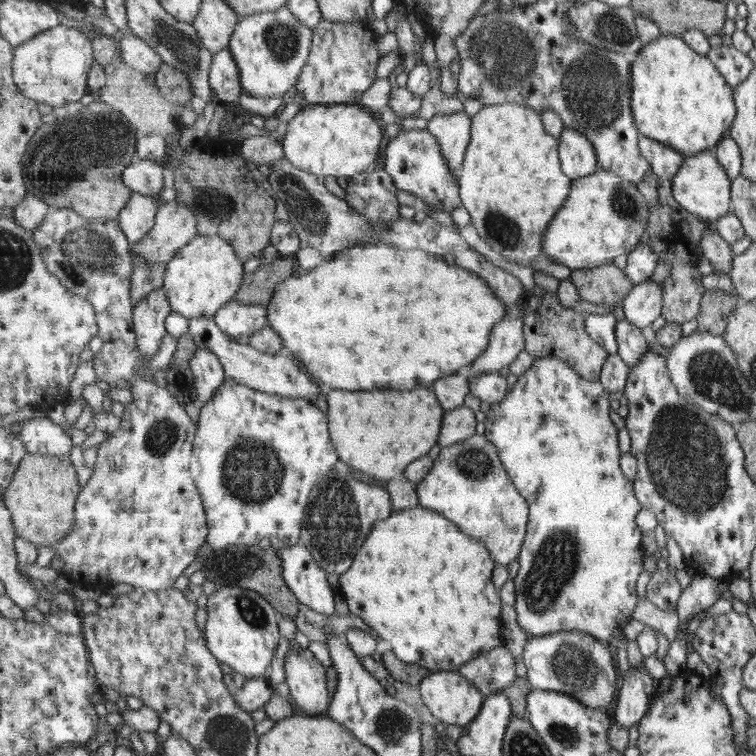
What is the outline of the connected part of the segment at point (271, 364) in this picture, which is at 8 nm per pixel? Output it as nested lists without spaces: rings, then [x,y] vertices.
[[[202,317],[189,320],[187,333],[190,334],[196,346],[207,346],[211,348],[221,364],[223,364],[229,377],[234,378],[238,383],[249,385],[249,387],[271,394],[279,394],[293,399],[307,399],[315,402],[318,394],[321,394],[319,384],[309,379],[305,370],[291,358],[288,353],[264,353],[251,346],[247,340],[236,340],[230,337],[223,329],[219,328],[215,319]]]

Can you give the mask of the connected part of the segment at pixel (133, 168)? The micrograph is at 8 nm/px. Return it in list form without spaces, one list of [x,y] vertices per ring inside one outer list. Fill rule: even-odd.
[[[135,159],[124,170],[122,179],[133,193],[158,198],[163,190],[163,168],[166,161]]]

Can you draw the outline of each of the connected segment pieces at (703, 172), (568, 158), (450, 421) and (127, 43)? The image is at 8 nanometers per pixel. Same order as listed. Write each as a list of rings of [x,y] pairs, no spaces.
[[[705,150],[697,155],[685,156],[677,175],[672,179],[672,190],[677,203],[701,220],[715,223],[733,212],[732,181],[721,166],[714,150]]]
[[[566,128],[560,138],[560,160],[565,175],[571,180],[587,179],[599,169],[593,142],[581,132]]]
[[[461,405],[445,412],[438,444],[445,448],[475,436],[476,432],[477,416],[475,416],[475,412],[465,405]]]
[[[133,32],[120,35],[119,39],[124,65],[129,65],[144,74],[156,73],[160,70],[164,62],[162,56],[148,41]]]

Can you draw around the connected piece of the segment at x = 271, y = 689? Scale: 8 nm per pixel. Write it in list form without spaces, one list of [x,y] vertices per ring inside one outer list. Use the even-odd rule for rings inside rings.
[[[267,675],[251,680],[238,680],[238,686],[239,689],[234,693],[234,698],[245,711],[259,710],[277,696],[276,686],[273,686],[271,678]]]

